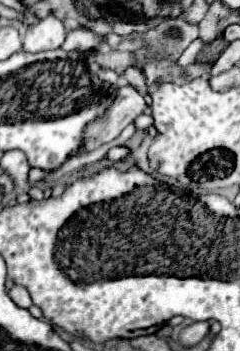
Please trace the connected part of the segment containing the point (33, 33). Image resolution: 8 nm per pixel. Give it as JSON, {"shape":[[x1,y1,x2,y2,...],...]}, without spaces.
{"shape":[[47,16,47,18,39,20,37,26,27,28,27,34,23,38,23,50,37,54,37,52,61,48,65,36,67,36,67,30,65,30,63,22,55,16]]}

